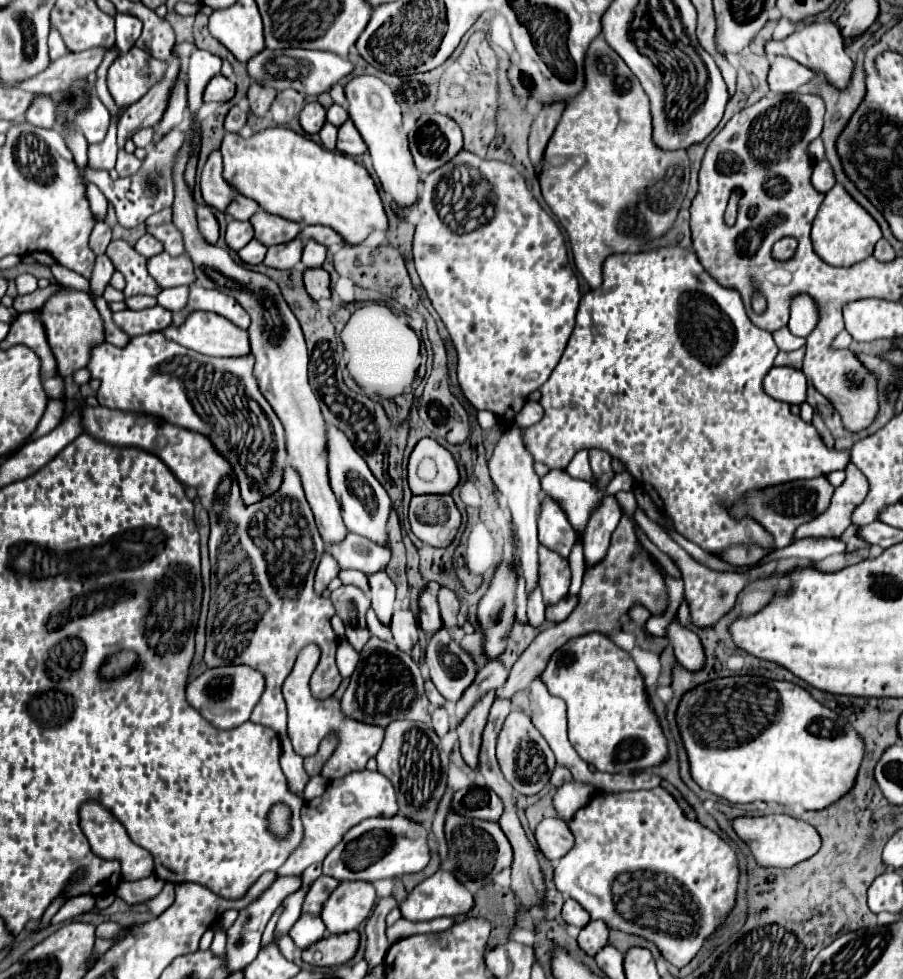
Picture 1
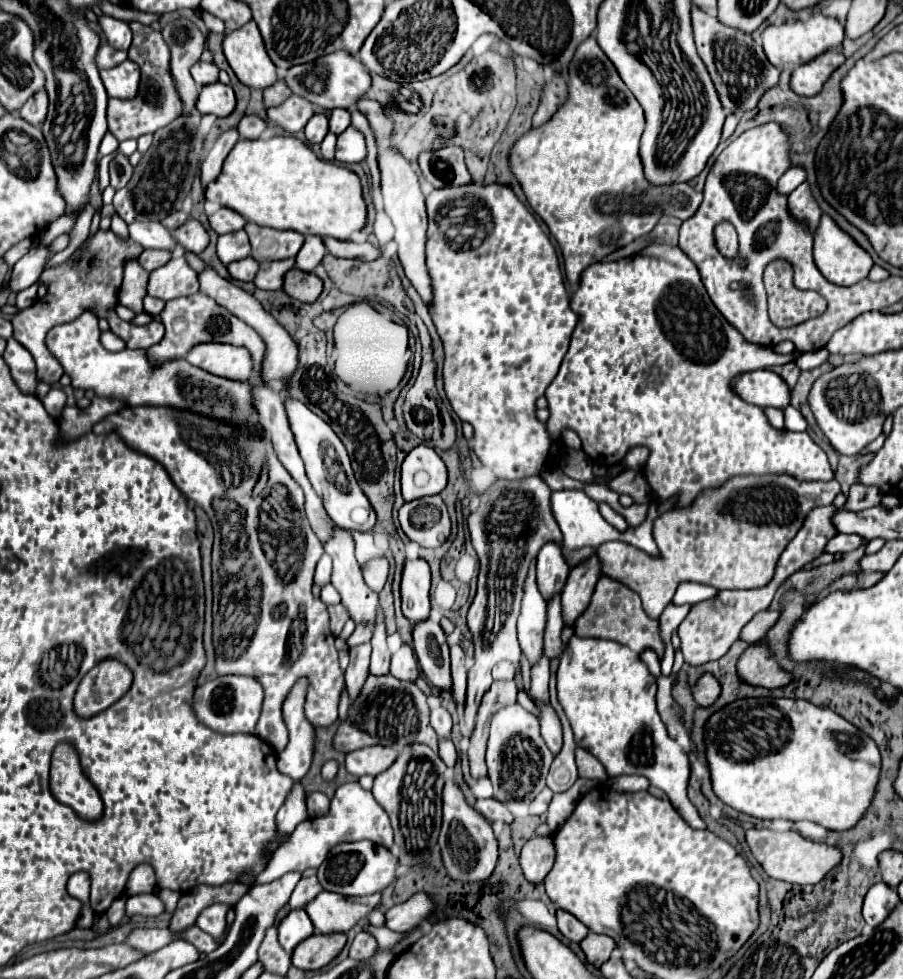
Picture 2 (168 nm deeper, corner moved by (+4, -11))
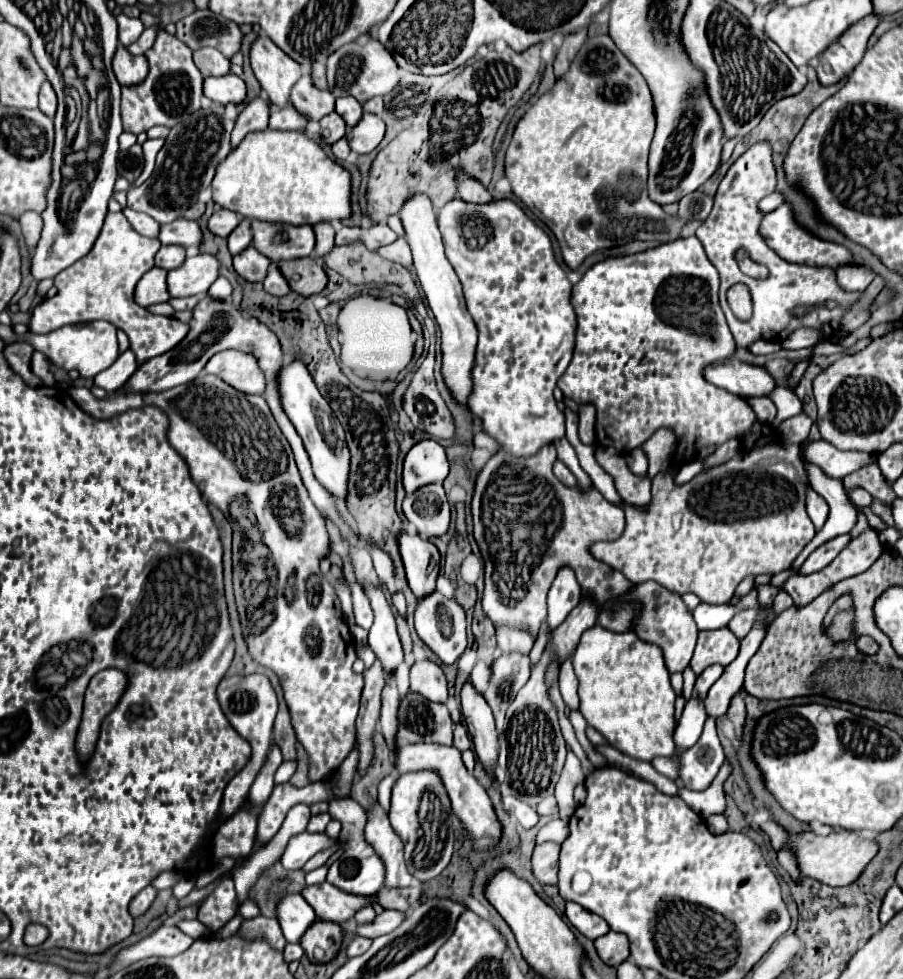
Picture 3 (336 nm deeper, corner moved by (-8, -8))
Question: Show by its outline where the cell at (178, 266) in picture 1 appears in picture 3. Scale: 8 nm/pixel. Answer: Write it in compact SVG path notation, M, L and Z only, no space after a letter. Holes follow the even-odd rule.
M210 253L188 257L180 267L168 271L170 297L206 295L210 285L218 277L218 267L220 267L218 259Z

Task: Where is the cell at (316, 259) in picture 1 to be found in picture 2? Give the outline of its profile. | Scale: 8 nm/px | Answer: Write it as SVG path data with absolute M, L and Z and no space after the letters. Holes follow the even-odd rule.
M306 236L306 242L296 256L296 268L302 272L314 272L324 256L326 256L326 248L322 238Z

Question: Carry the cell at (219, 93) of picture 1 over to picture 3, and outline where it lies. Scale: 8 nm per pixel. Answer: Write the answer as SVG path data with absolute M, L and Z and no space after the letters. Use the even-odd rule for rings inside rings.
M228 73L226 77L206 77L204 95L220 105L242 103L246 99L246 85L238 75Z

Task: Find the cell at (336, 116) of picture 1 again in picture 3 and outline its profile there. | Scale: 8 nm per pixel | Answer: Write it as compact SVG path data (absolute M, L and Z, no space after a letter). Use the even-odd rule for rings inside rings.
M350 95L348 97L338 97L336 99L336 113L346 121L348 129L350 129L350 127L354 127L360 121L362 105L354 97L350 97Z

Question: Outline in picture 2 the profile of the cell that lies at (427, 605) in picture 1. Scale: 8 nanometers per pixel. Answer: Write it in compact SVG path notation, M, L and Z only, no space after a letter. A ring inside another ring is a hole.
M424 560L404 564L402 572L402 612L412 622L430 616L430 568Z

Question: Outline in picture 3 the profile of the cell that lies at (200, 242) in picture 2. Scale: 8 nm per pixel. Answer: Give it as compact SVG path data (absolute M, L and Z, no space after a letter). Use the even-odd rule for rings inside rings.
M178 219L172 221L168 225L162 225L160 233L158 233L158 241L162 245L200 245L202 243L202 231L198 227L196 221L188 221L188 219Z

